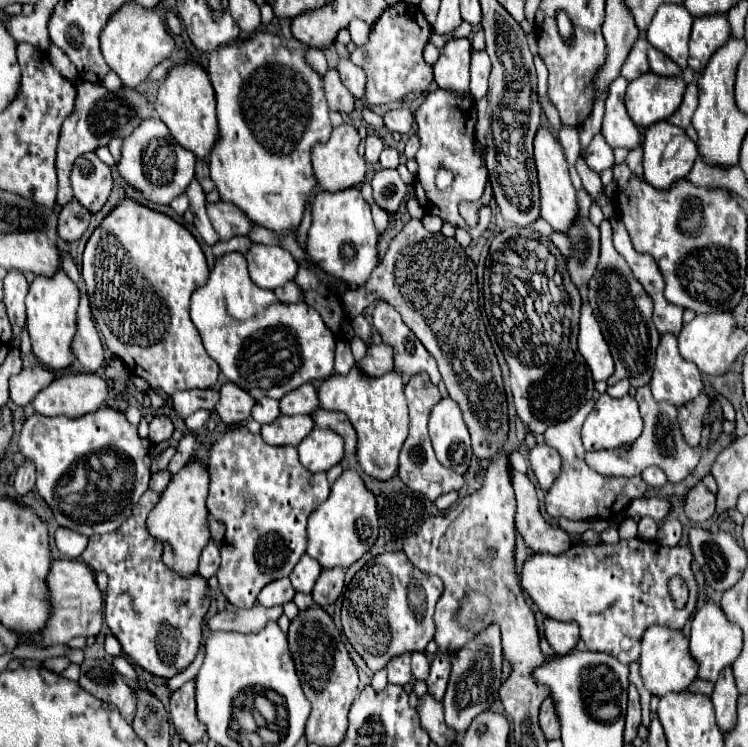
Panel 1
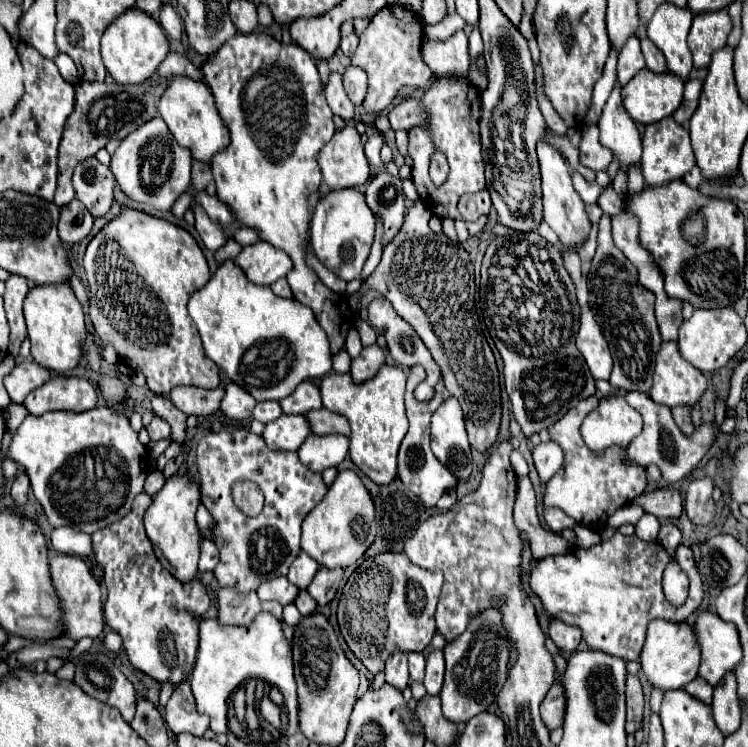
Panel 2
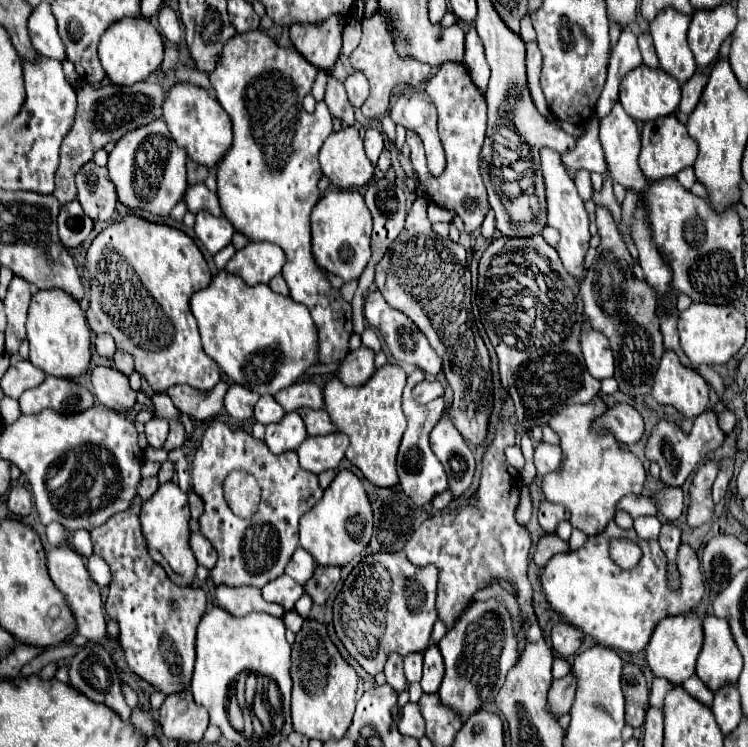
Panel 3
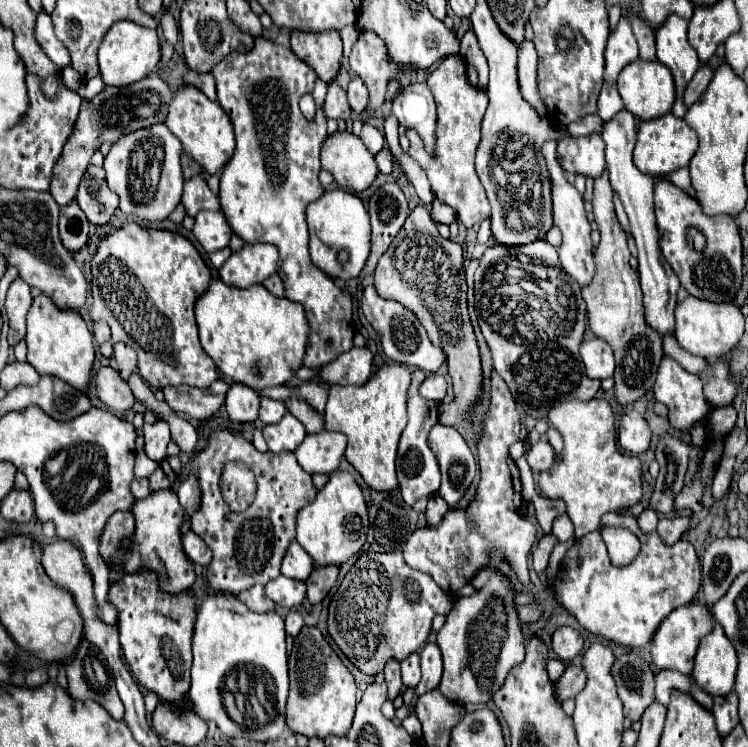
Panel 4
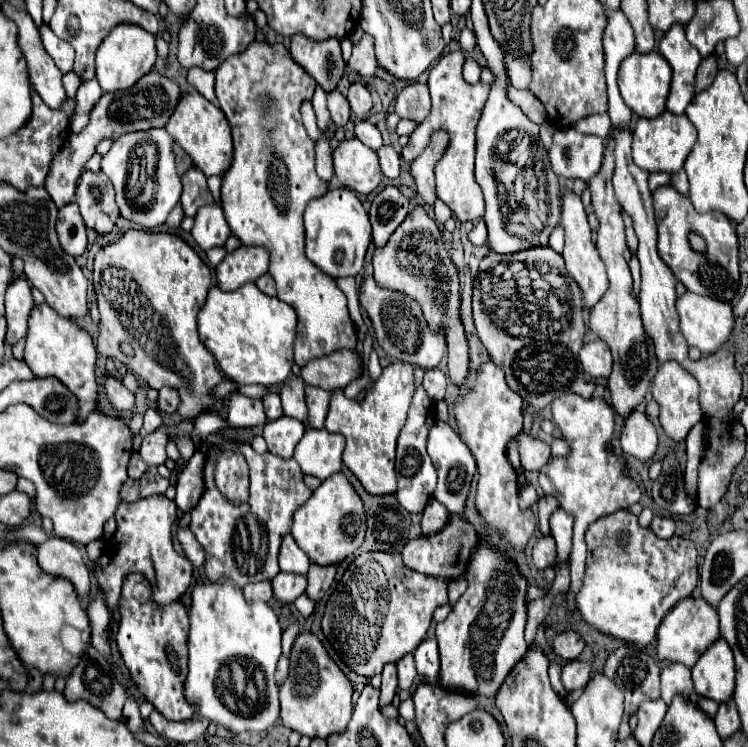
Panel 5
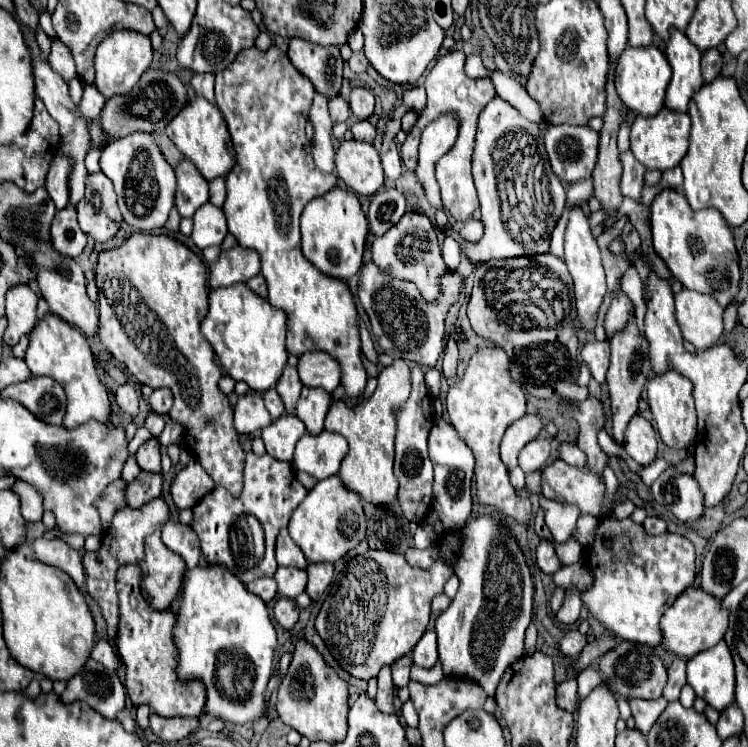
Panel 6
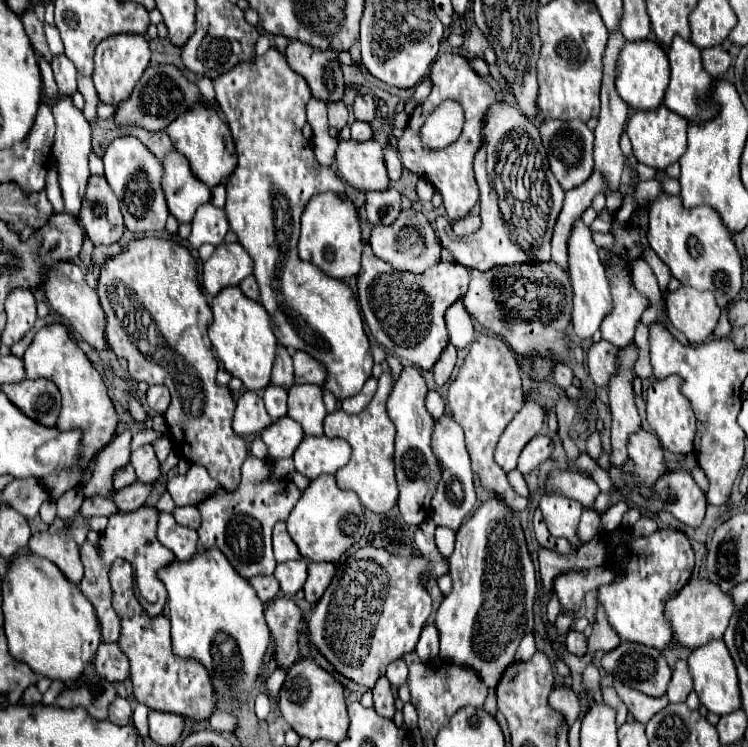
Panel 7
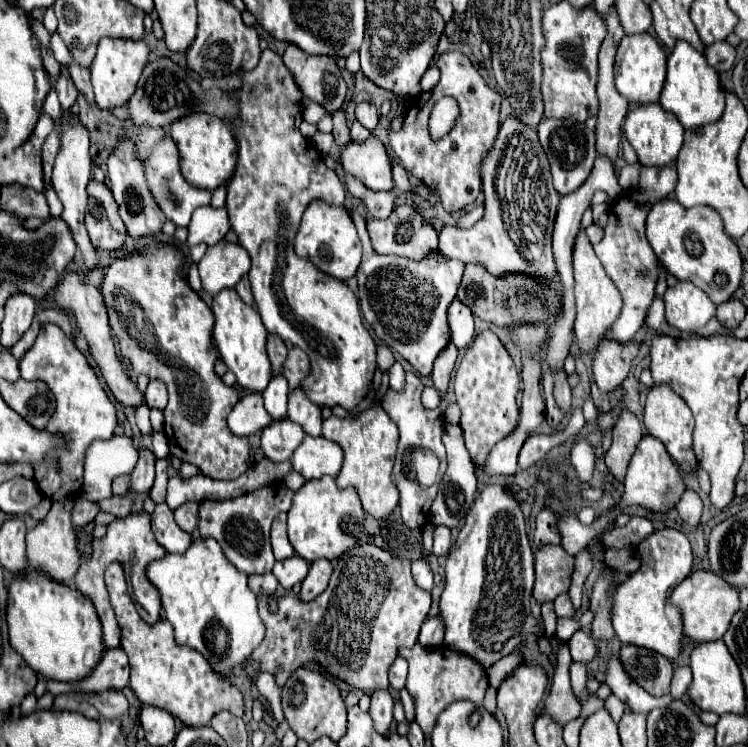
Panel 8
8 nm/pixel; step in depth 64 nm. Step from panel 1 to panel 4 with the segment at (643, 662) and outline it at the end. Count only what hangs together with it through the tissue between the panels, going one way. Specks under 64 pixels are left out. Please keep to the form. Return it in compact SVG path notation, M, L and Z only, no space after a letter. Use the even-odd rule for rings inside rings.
M690 602L686 606L676 608L672 614L668 614L662 620L660 628L656 630L656 634L652 638L654 664L658 668L674 668L674 670L680 670L682 674L690 674L694 668L696 650L698 650L702 638L712 632L714 624L716 624L716 620L712 616L712 610L704 602Z

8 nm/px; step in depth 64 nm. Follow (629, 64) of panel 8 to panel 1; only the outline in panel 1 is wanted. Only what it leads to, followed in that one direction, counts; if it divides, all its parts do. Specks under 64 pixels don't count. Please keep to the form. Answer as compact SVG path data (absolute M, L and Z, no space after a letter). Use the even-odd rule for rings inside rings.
M646 72L632 80L626 88L626 108L636 126L652 126L656 120L666 120L682 102L686 82L682 76L658 76Z

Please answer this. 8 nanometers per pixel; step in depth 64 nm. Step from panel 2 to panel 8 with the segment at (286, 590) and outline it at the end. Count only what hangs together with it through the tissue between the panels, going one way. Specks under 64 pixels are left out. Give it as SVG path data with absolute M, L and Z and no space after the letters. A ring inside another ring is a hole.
M290 556L286 560L278 560L272 568L272 574L278 578L284 590L292 590L294 584L300 584L308 574L308 562L300 556Z

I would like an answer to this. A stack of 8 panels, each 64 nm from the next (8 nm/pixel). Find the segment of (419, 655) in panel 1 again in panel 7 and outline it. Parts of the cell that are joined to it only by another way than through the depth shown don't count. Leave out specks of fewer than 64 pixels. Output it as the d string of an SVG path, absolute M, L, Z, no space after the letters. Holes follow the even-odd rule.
M396 660L388 666L386 670L386 678L390 680L392 686L400 688L402 684L406 684L406 678L408 678L408 666L404 664L404 660Z

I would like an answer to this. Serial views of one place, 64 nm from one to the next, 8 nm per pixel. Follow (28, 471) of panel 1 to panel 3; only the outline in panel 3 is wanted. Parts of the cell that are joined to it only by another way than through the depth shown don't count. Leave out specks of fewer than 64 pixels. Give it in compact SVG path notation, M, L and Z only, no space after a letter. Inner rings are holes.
M16 484L8 494L6 506L16 516L28 516L32 512L32 494L28 492L26 486Z

